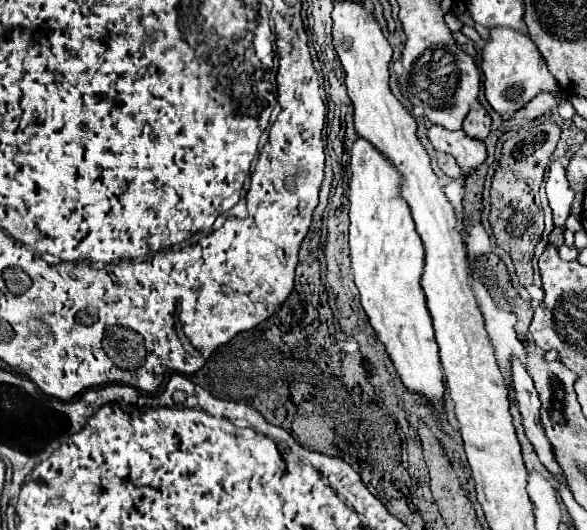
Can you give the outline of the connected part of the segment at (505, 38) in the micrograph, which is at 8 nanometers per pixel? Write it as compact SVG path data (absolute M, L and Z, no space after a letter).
M492 28L490 30L490 40L482 48L480 68L484 72L486 100L502 116L514 114L516 110L526 106L538 92L544 92L544 90L556 92L556 86L558 86L554 76L548 72L546 62L542 54L538 52L536 44L528 36L512 28Z

